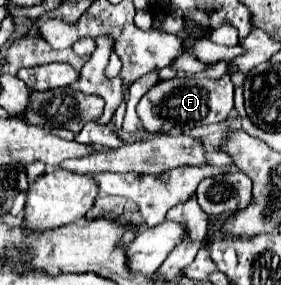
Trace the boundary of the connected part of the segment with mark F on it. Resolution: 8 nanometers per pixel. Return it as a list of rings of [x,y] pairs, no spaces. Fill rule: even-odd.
[[[224,74],[218,80],[210,78],[172,78],[158,82],[150,92],[146,92],[138,106],[138,118],[146,132],[150,134],[180,134],[188,128],[206,126],[214,122],[222,122],[228,118],[234,108],[234,88],[230,82],[230,74]]]

